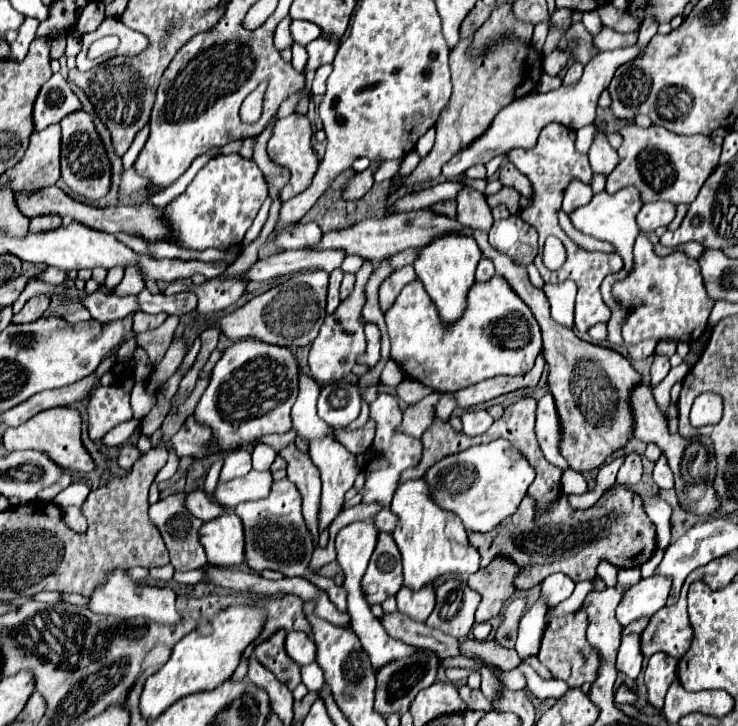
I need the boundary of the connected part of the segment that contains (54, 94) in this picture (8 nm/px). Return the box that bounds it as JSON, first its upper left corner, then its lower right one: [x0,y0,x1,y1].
[33,72,81,130]

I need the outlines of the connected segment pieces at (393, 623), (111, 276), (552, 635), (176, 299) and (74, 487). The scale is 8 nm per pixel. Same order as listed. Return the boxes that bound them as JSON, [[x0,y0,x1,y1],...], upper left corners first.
[[381,612,459,658],[104,267,124,290],[539,608,597,688],[137,289,197,315],[53,482,89,508]]

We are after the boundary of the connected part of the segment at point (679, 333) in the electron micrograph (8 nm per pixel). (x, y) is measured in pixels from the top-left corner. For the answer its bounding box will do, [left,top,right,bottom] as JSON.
[611,234,713,344]

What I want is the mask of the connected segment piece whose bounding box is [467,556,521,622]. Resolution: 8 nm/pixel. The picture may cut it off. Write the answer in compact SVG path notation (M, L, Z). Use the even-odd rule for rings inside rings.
M497 556L489 566L479 568L469 576L469 588L481 594L481 602L475 612L477 622L489 622L501 612L503 604L513 596L513 592L517 592L515 578L519 576L519 572L521 568L511 562L511 558Z

